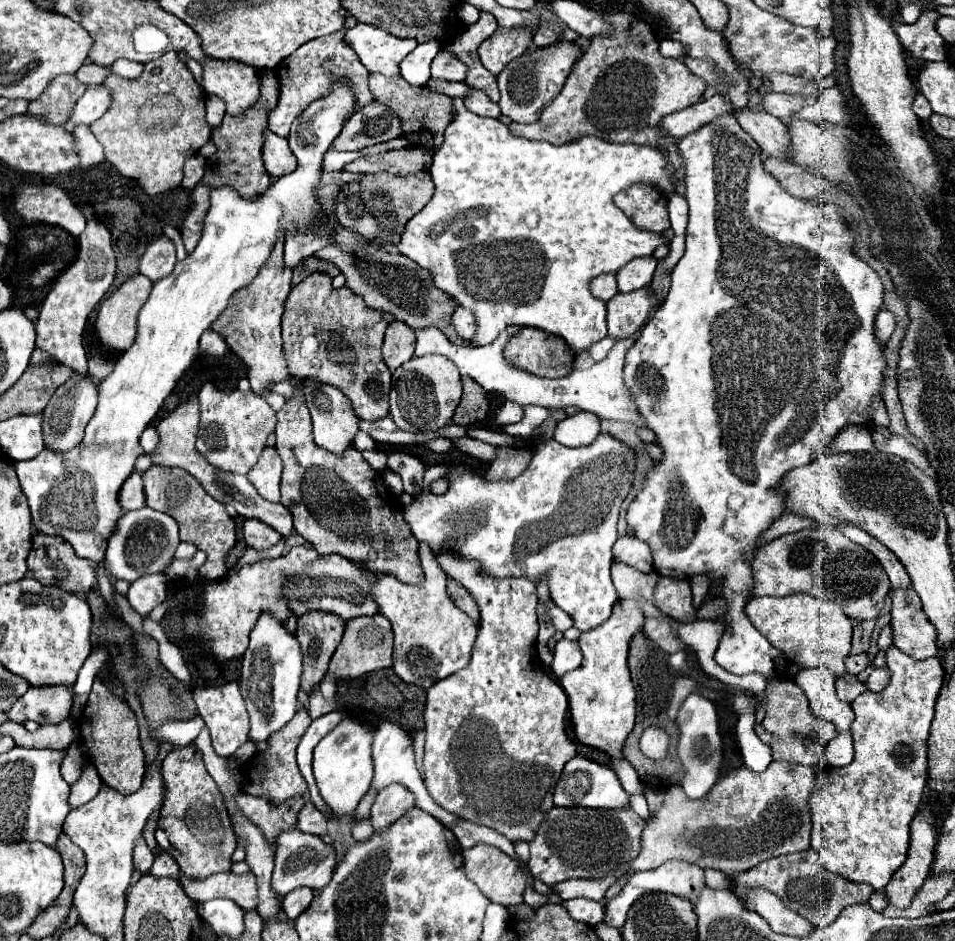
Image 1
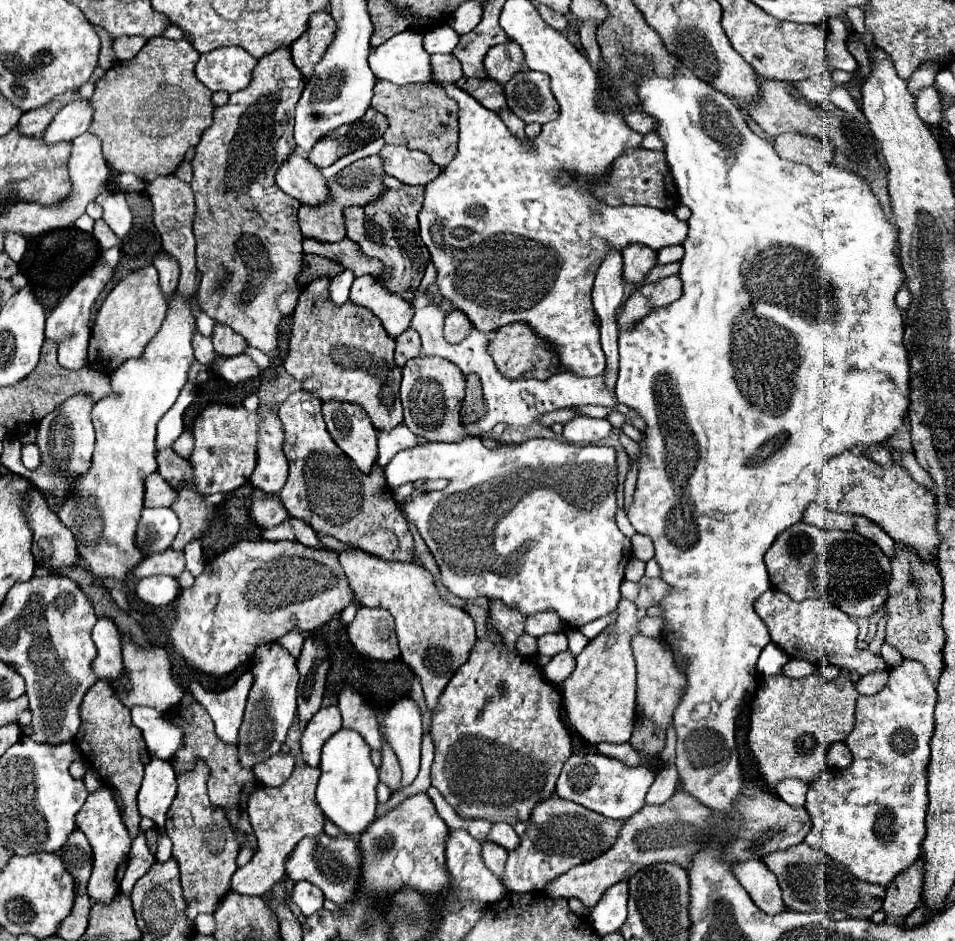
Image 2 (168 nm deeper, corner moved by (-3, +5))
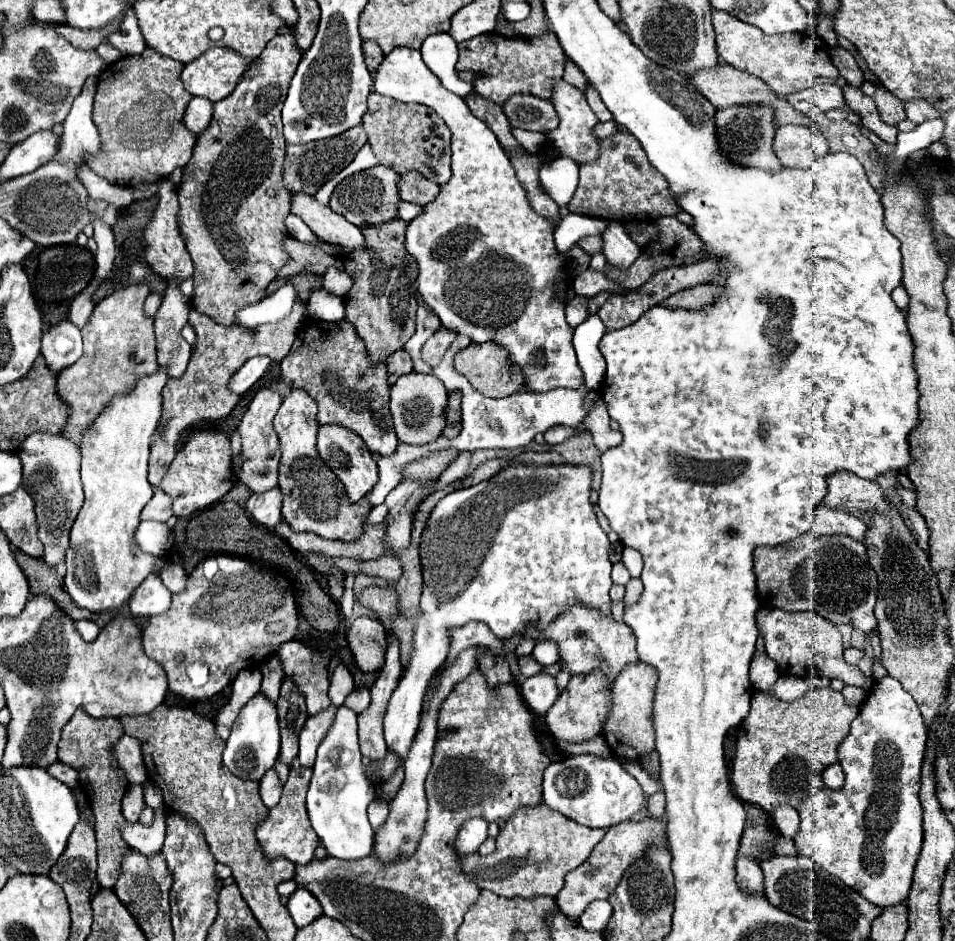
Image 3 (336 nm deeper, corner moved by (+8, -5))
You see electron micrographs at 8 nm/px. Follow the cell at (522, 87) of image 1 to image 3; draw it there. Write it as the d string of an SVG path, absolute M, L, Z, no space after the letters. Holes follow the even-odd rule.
M513 94L503 104L503 112L509 118L509 124L521 130L533 130L545 134L559 124L551 102L531 94Z

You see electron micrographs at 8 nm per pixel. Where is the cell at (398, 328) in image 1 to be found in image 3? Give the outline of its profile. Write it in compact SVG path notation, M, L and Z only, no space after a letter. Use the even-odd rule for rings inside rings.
M395 350L387 360L385 360L385 364L387 364L387 372L389 372L389 384L393 384L399 376L403 376L403 374L409 374L411 370L413 370L413 360L411 360L411 356L409 356L409 352L407 350Z

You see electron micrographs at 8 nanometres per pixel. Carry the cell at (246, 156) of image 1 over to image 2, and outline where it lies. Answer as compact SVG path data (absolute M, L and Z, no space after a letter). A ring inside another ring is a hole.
M278 48L278 52L262 56L254 68L252 82L244 90L230 94L228 102L214 110L214 122L204 130L190 162L194 172L190 186L196 200L192 228L196 236L198 270L202 272L198 304L210 318L230 326L234 332L244 336L250 346L262 350L264 354L272 354L278 348L278 326L282 314L276 306L276 298L286 288L296 284L296 274L300 272L304 254L302 232L296 216L300 202L286 196L274 180L278 168L296 148L292 136L294 106L304 84L302 72L292 62L290 48Z

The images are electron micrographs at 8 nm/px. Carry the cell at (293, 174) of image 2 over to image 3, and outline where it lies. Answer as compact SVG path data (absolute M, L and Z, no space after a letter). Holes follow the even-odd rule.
M305 192L291 194L291 214L299 216L323 242L337 244L347 250L365 244L363 234L357 226L347 222L345 216L335 214L329 206L319 204L315 196L309 196Z

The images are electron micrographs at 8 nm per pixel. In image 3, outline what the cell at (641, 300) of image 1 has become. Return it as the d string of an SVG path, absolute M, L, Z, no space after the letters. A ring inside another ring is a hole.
M699 284L699 286L687 288L687 290L679 290L679 292L671 294L671 296L665 298L663 302L659 302L659 306L693 310L693 308L705 306L707 302L713 302L719 292L721 292L721 288L715 288L715 286L711 286L711 284L703 284L703 286Z

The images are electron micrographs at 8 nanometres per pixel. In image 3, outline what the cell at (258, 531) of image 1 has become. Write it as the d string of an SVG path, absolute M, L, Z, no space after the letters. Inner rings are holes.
M279 488L269 490L267 494L251 494L247 500L247 512L253 520L267 530L273 530L281 522L281 494Z

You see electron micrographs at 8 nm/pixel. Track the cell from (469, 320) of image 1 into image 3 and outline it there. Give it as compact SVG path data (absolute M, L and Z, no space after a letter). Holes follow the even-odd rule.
M439 328L423 346L423 360L429 364L429 366L437 366L443 358L443 354L447 352L447 348L453 344L455 340L455 332L449 330L449 328Z

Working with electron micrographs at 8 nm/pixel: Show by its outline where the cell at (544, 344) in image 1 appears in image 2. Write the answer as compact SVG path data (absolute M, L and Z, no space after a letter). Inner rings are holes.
M518 322L518 324L508 324L502 326L494 332L494 338L488 344L488 352L494 358L494 364L498 368L498 372L502 372L502 376L506 378L534 378L534 380L546 380L548 376L556 374L560 368L558 356L554 354L554 350L540 340L530 326Z

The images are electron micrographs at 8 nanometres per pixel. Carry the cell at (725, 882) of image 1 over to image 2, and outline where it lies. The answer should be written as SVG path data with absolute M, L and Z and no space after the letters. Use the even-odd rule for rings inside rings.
M760 858L738 862L732 866L732 872L750 894L754 904L766 914L778 914L786 910L776 876L762 864Z

